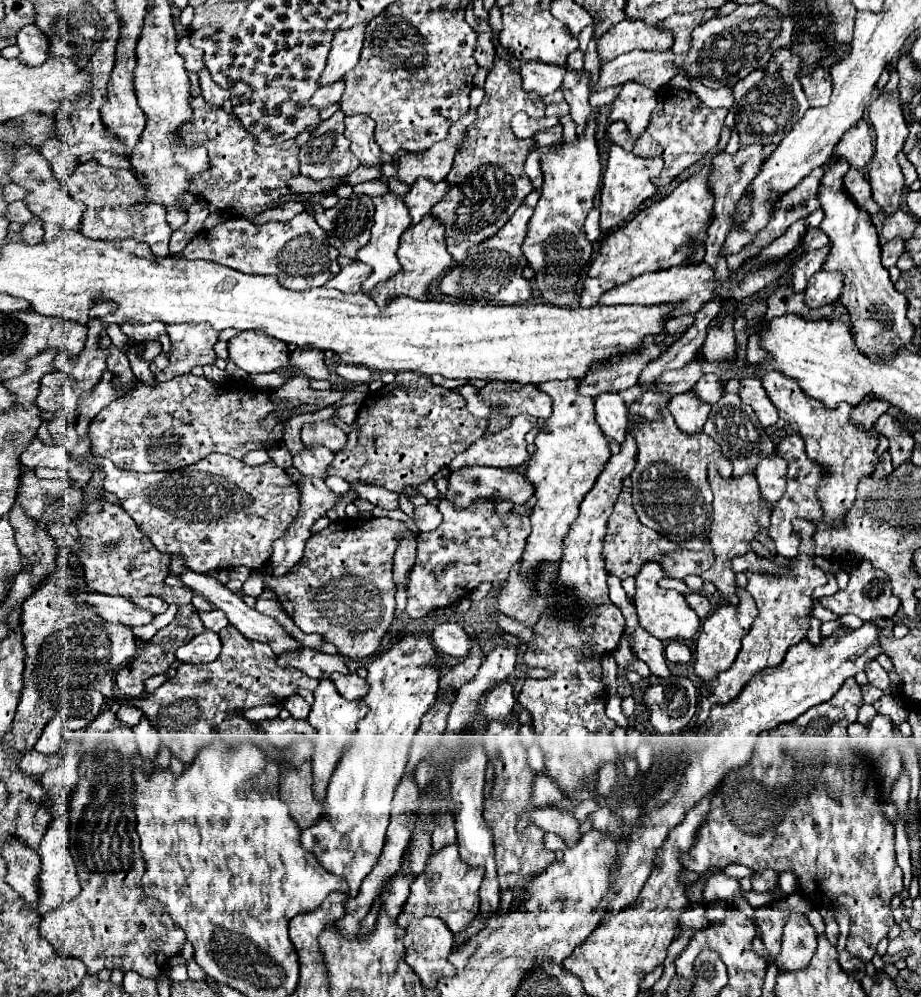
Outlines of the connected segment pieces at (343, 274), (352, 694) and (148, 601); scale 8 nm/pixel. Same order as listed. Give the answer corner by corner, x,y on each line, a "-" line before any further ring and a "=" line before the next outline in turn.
352,262
350,266
344,266
332,280
326,282
326,288
336,288
340,292
358,292
366,276
370,274
370,268
362,262
=
334,672
334,676
330,676
330,680
336,684
336,690
346,698
346,700
358,700
360,696
364,696
368,692
368,684
364,678
358,678
356,674
350,676
342,676
340,672
=
144,596
144,598
132,598
132,602
138,602
140,608
148,608
154,614
162,614
168,608
168,602
164,602
158,596

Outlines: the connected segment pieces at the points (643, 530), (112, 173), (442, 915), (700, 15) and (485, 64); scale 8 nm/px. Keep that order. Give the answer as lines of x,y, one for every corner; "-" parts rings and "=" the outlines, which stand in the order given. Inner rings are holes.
622,488
620,496
618,496
618,500
614,504
614,512
608,518
608,534
604,538
606,570
616,574
620,580
624,580
628,576
636,576
640,566
644,562
650,562
650,560
662,564
670,578
684,580
690,574
700,576
702,572
706,572
714,564
714,554
712,554
710,544
700,552
690,552
690,550
680,548
678,544
666,540
666,536
642,526
636,512
634,512
634,508
632,508
632,488
=
88,160
78,164
72,176
66,180
66,190
74,200
86,204
86,212
82,214
80,232
94,240
126,240
136,238
140,242
148,242
156,256
168,256
168,242
172,228
166,222
166,208
158,204
148,204
146,208
136,208
136,202
142,198
144,190
138,186
130,170
124,168
106,168
96,160
=
456,844
444,846
430,856
426,872
418,876
418,880
414,880
414,884
410,886
410,896
404,904
404,912
398,916
398,926
408,926
412,918
436,916
454,934
466,930
472,918
478,914
478,888
482,884
482,878
482,868
470,868
466,862
460,860
=
716,8
714,10
706,10
706,12
692,12
692,14
674,14
674,16
666,18
658,26
662,30
672,32
672,36
674,36
672,52
678,54
678,56
682,56
682,54
690,52
690,34
692,34
692,30
698,24
702,24
702,22
714,18
714,16
718,16
718,10
=
480,22
480,28
476,32
478,32
478,48
474,52
474,58
478,60
478,66
490,72
496,58
496,46
492,42
492,28
486,22

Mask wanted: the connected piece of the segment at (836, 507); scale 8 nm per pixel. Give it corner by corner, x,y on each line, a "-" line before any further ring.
764,372
760,374
760,380
774,402
774,406
780,412
780,418
784,418
794,432
798,432
806,442
806,454
810,460
816,460
822,464
828,472
822,486
818,488
818,500
822,502
826,524
840,524
844,514
850,510
850,506
856,500
856,484
862,476
868,476
874,472
876,466
876,446
878,446
878,432
876,428
864,430
858,428
858,424
850,422
852,410
850,404
840,404
838,408
826,408
820,400
814,400
806,396
798,384
798,380
790,380
788,376
782,376
780,372

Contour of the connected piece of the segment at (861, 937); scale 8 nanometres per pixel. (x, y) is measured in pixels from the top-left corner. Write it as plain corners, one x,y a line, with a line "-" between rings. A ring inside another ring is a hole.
854,678
846,680
842,684
842,688
836,692
836,696
832,700
828,700
826,704
818,704
818,708
810,708
810,712
798,716
798,720
792,720
790,724
780,724
772,730
766,730
758,736
758,742
754,746
754,754
750,758
750,764
738,768
738,772
730,772
730,776
726,776
726,780
722,782
716,798
712,800
712,808
706,816
706,824
698,830
698,842
696,846
690,850
690,854
682,854
682,862
686,868
694,868
694,872
704,872
708,868
724,868
726,864
744,864
748,866
752,872
764,872
764,870
774,870
778,874
782,872
794,872
798,878
798,888
800,892
808,898
808,904
822,910
848,910
850,912
850,936
848,936
848,946
846,950
864,960
870,962
872,956
876,954
876,946
882,938
886,938
888,930
896,924
893,911
890,910
890,898
896,896
898,892
902,892
904,884
902,884
902,868
896,862
896,852
894,852
894,826
892,822
884,816
882,808
880,808
880,790
878,790
878,782
874,782
874,774
876,768
872,762
858,758
854,754
854,750
848,744
848,734
846,728
848,724
856,722
856,712
862,706
862,692
860,686
856,684

